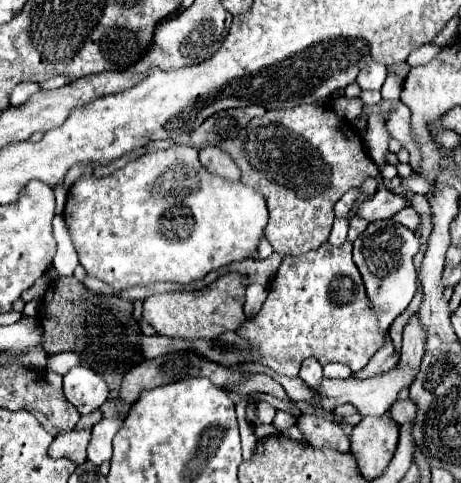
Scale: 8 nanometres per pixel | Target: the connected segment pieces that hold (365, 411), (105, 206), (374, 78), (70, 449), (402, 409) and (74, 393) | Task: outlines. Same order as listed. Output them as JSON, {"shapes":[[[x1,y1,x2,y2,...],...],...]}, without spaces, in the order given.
{"shapes":[[[393,368,391,372,385,372,385,374,375,376,375,378,367,378,367,380,355,380,355,378,331,380,331,378,323,378,323,388,319,388,319,392,315,392,315,388,311,388,311,390,315,394,315,402,325,412,333,412,335,406,351,402,359,410,361,416,383,416,389,410,389,406,397,400,399,390,407,388,411,382,413,382,411,372,405,372,401,368]],[[173,144,171,148,143,154,109,176,81,176,69,190,63,218,73,248,77,250,79,264,87,274,97,276,115,292,121,292,133,286,149,286,153,282,187,286,195,280,203,280,213,270,249,258,265,236,269,214,263,196,253,188,209,174,201,166,193,146]],[[369,64,359,72,355,82,359,84,361,90,381,90,385,78,387,78,387,68,383,64]],[[69,430,63,432,59,436,55,436,55,440,51,442,51,448,47,450,47,454,51,458,69,458,75,464,83,464,87,460,87,444,91,438,91,430]],[[403,400,403,402,395,402,393,406,391,406,391,416,393,416,393,420,401,426,401,424,405,424,405,422,411,422,413,418,415,418,415,406,409,402,409,400]],[[75,366,63,376,65,398,79,410,79,414,91,414,109,396,109,386,101,374,87,366]]]}

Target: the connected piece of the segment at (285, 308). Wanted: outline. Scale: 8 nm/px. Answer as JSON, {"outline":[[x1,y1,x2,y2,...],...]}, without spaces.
{"outline":[[325,242,303,256,283,258,263,308,239,328,239,336,259,348,263,360,257,364,293,378,305,358,317,358,321,364,341,362,353,372,361,370,389,334,379,332,379,320,351,258,351,244,335,248]]}

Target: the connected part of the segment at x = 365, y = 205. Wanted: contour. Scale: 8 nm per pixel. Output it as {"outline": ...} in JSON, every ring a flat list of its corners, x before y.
{"outline":[[379,186,373,198,359,204,359,208,355,210,355,216,365,218,367,222,377,222,377,220,391,218,395,212,399,212,405,206,407,206,405,196,393,194,385,186]]}

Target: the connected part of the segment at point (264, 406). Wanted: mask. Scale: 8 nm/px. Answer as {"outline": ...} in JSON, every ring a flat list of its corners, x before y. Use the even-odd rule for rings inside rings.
{"outline":[[259,402,257,404,257,418,261,420,261,422,271,422,273,418,275,418,275,408,271,406,271,404,267,404,267,402]]}

